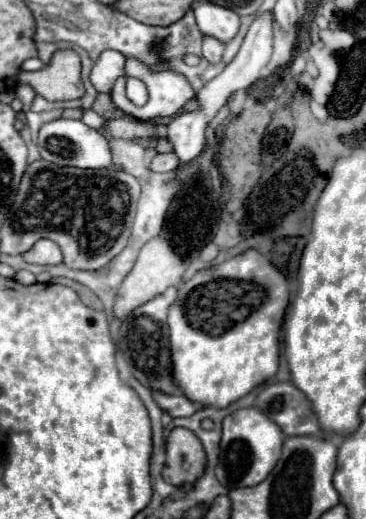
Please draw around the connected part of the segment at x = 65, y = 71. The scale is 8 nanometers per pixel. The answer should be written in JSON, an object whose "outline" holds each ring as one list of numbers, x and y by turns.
{"outline":[[58,49,50,63,38,71,20,71,18,85,28,85,36,95,48,101,80,99,84,85,80,81,80,57,72,49]]}

